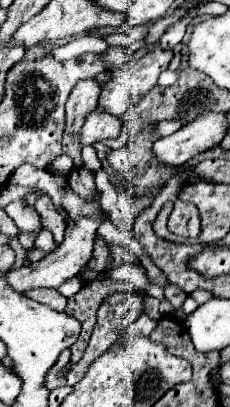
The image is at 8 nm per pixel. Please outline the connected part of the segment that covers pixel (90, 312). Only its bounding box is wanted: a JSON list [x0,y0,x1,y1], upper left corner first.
[60,275,134,375]

